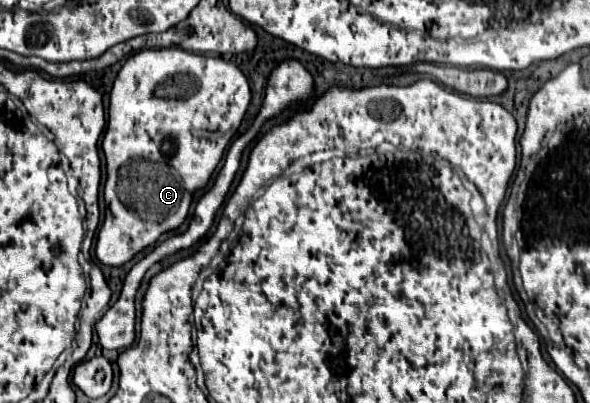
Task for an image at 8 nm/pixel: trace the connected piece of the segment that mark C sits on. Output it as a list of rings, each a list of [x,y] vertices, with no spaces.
[[[144,49],[126,59],[110,93],[108,129],[102,141],[108,173],[104,185],[108,209],[96,241],[96,257],[102,265],[120,267],[128,263],[138,251],[156,243],[162,233],[184,223],[192,193],[208,183],[228,141],[238,131],[248,103],[248,79],[236,65],[224,59],[184,49]]]

